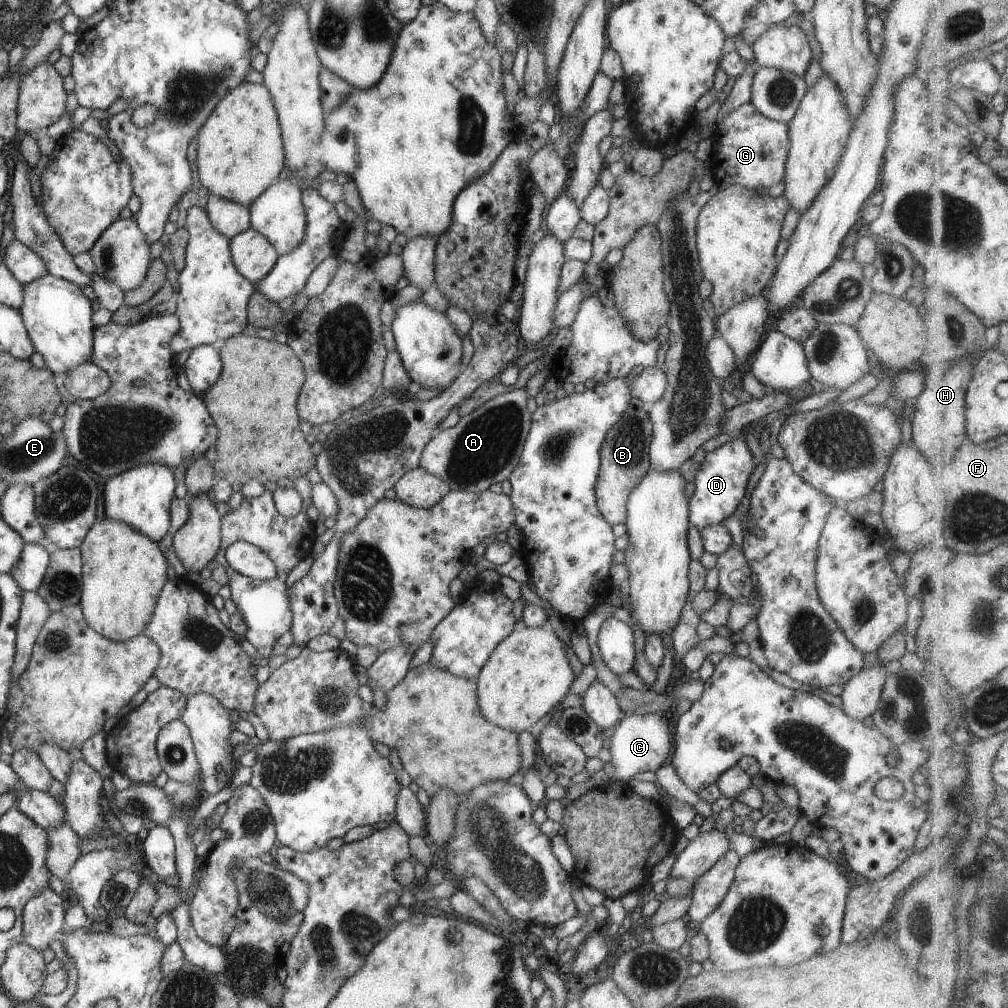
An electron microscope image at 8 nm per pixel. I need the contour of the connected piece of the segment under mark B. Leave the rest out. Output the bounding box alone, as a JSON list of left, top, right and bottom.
[594,398,651,527]

